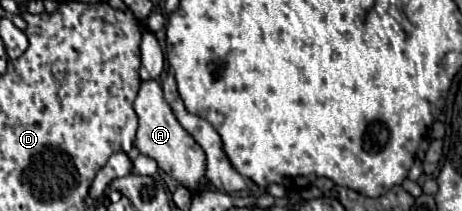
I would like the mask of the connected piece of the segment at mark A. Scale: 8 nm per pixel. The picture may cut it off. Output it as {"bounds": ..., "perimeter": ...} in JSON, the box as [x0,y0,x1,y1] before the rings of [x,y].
{"bounds":[133,80,207,194],"perimeter":[[[157,80],[141,82],[141,90],[133,106],[139,116],[139,128],[135,136],[135,146],[139,148],[139,152],[153,158],[165,174],[169,174],[179,186],[191,190],[193,194],[199,192],[199,188],[207,186],[207,156],[203,154],[203,148],[191,138],[191,134],[187,134],[187,130],[183,130],[183,126],[177,122],[171,106],[163,98],[161,84]]]}

